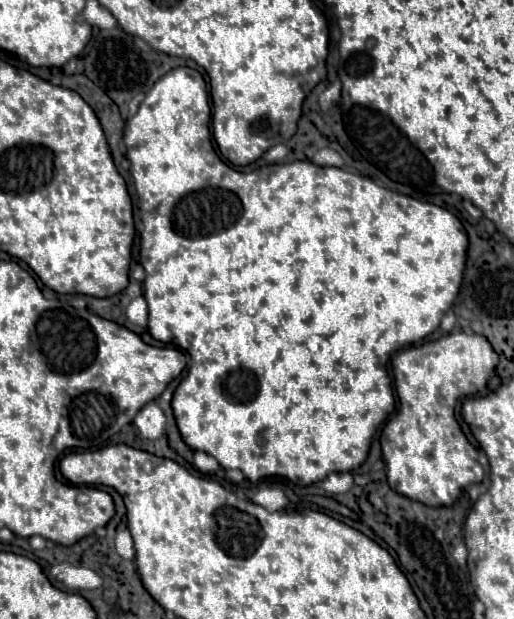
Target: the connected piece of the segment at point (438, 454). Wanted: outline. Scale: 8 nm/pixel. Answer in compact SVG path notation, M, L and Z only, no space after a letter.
M453 332L437 342L409 346L393 356L391 364L399 408L383 428L381 448L389 486L397 494L425 506L453 506L463 490L483 480L479 454L455 420L455 406L461 396L481 394L487 388L497 360L485 338L465 332Z

